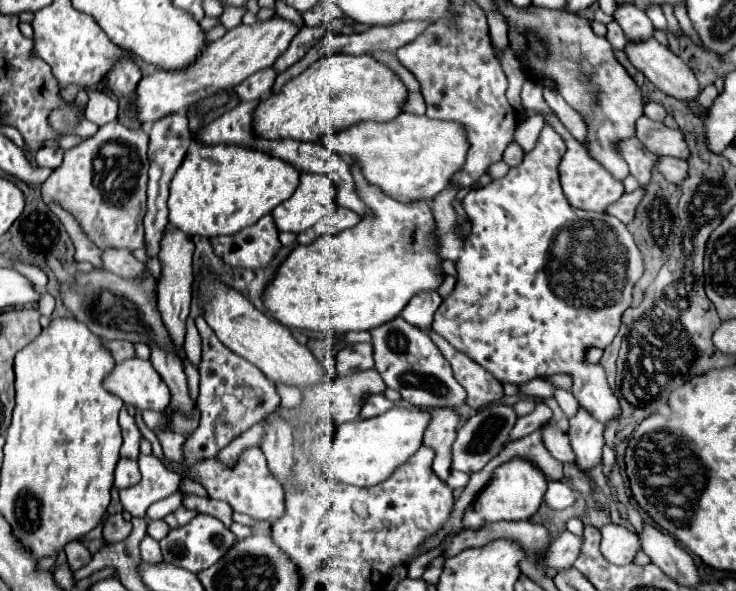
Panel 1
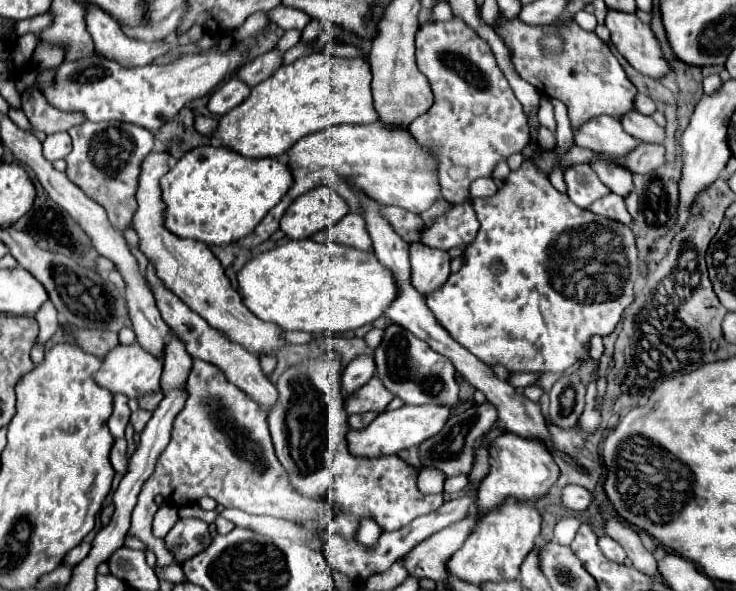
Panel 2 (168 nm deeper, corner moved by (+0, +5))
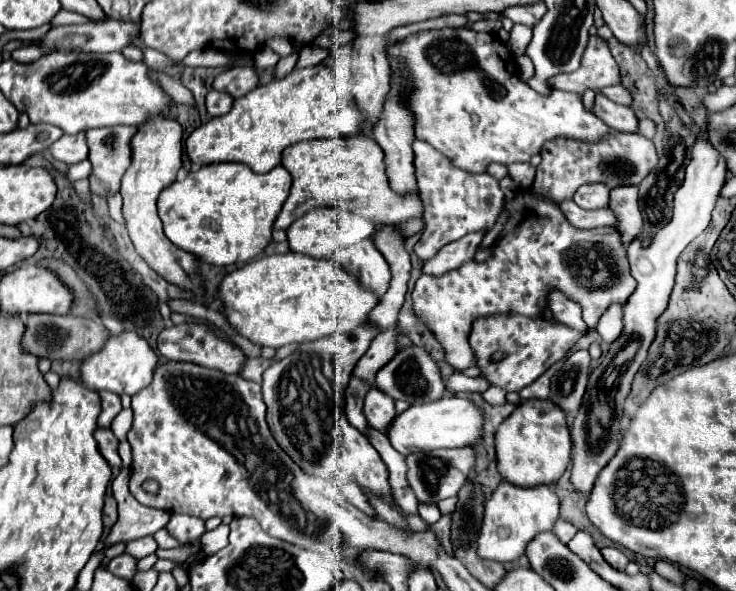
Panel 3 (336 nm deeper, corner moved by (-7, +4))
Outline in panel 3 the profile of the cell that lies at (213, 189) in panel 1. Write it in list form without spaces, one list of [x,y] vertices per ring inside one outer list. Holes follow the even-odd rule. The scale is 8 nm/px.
[[[213,163],[163,189],[157,215],[171,243],[195,255],[199,263],[227,267],[247,263],[265,251],[289,189],[291,175],[281,165],[257,175],[243,163]]]

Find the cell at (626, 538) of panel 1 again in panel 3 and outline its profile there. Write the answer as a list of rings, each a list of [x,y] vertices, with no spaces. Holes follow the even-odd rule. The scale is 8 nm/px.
[[[605,547],[605,549],[601,549],[601,555],[617,571],[625,571],[625,567],[629,563],[629,559],[617,547]]]

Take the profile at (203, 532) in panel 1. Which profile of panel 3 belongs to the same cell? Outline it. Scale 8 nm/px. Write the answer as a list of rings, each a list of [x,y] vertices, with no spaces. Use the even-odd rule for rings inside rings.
[[[171,515],[165,529],[169,531],[171,537],[175,537],[185,545],[191,541],[197,541],[205,533],[205,521],[195,519],[191,515]]]

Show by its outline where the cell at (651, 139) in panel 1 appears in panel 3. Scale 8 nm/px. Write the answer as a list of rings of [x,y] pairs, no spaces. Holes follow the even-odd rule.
[[[595,95],[591,111],[615,131],[623,131],[623,133],[635,133],[637,131],[635,113],[629,107],[613,103],[607,97],[603,97],[603,95]]]

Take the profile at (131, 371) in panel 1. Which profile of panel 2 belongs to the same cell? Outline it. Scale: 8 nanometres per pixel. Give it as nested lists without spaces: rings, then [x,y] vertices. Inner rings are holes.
[[[118,344],[114,350],[110,350],[100,366],[100,370],[94,374],[94,380],[110,390],[112,394],[124,394],[128,398],[140,398],[144,394],[152,394],[160,390],[160,376],[162,376],[162,360],[152,358],[150,352],[140,348],[138,344]]]

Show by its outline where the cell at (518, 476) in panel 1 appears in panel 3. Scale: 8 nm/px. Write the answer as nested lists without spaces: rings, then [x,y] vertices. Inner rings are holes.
[[[549,399],[521,401],[497,429],[495,449],[497,469],[505,481],[521,487],[557,483],[565,473],[571,455],[571,433],[565,413],[559,411],[559,407],[553,407]]]

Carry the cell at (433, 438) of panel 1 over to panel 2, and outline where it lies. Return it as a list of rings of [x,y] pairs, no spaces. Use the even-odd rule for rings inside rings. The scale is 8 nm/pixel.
[[[428,466],[428,470],[422,470],[418,476],[418,488],[424,494],[442,492],[442,484],[444,484],[444,476],[440,474],[440,470],[432,470],[432,466]]]

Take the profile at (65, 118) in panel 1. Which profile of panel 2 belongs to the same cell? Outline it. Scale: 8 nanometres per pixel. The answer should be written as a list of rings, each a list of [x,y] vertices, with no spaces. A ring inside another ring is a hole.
[[[30,88],[22,94],[22,104],[34,130],[44,134],[66,132],[68,128],[86,122],[84,114],[64,114],[64,110],[56,110],[36,88]]]

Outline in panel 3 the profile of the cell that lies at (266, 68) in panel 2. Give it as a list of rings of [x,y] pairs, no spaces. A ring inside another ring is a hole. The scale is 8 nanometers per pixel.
[[[231,67],[231,69],[225,69],[213,81],[213,89],[229,93],[233,99],[239,99],[241,95],[247,95],[255,87],[257,87],[257,75],[255,75],[253,67]]]

